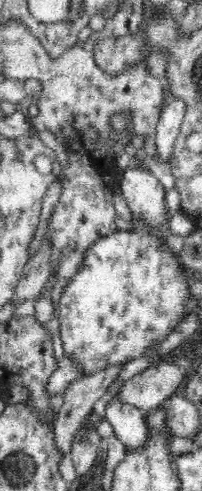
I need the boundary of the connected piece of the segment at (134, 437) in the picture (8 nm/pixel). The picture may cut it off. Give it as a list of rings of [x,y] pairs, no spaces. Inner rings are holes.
[[[118,393],[110,397],[110,403],[106,403],[106,417],[115,436],[128,449],[139,448],[147,436],[144,416],[144,411],[130,402],[124,402]]]

